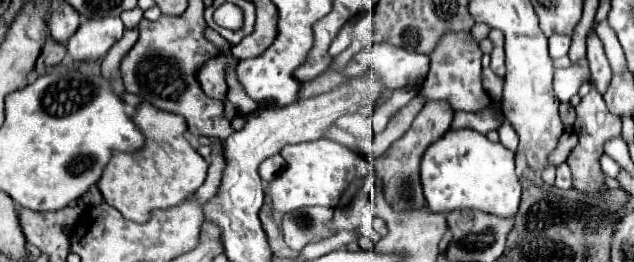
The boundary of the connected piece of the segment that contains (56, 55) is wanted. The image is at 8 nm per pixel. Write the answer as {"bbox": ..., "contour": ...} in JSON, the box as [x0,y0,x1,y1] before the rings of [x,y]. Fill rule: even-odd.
{"bbox":[36,33,66,75],"contour":[[[46,33],[46,43],[44,43],[42,53],[40,53],[38,61],[36,61],[36,71],[38,71],[38,75],[44,75],[48,67],[58,65],[64,57],[66,57],[66,47],[64,47],[64,45],[58,45],[58,41],[54,41],[54,39],[50,37],[50,33]]]}

